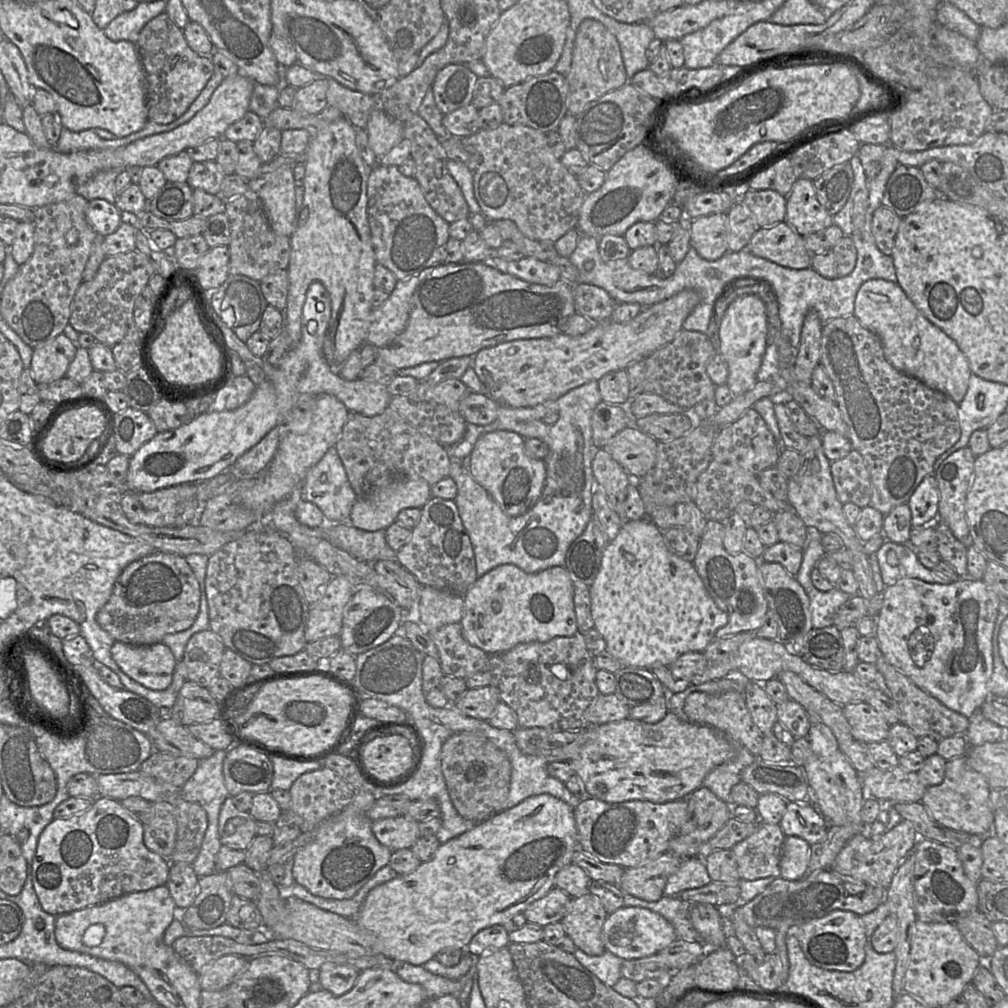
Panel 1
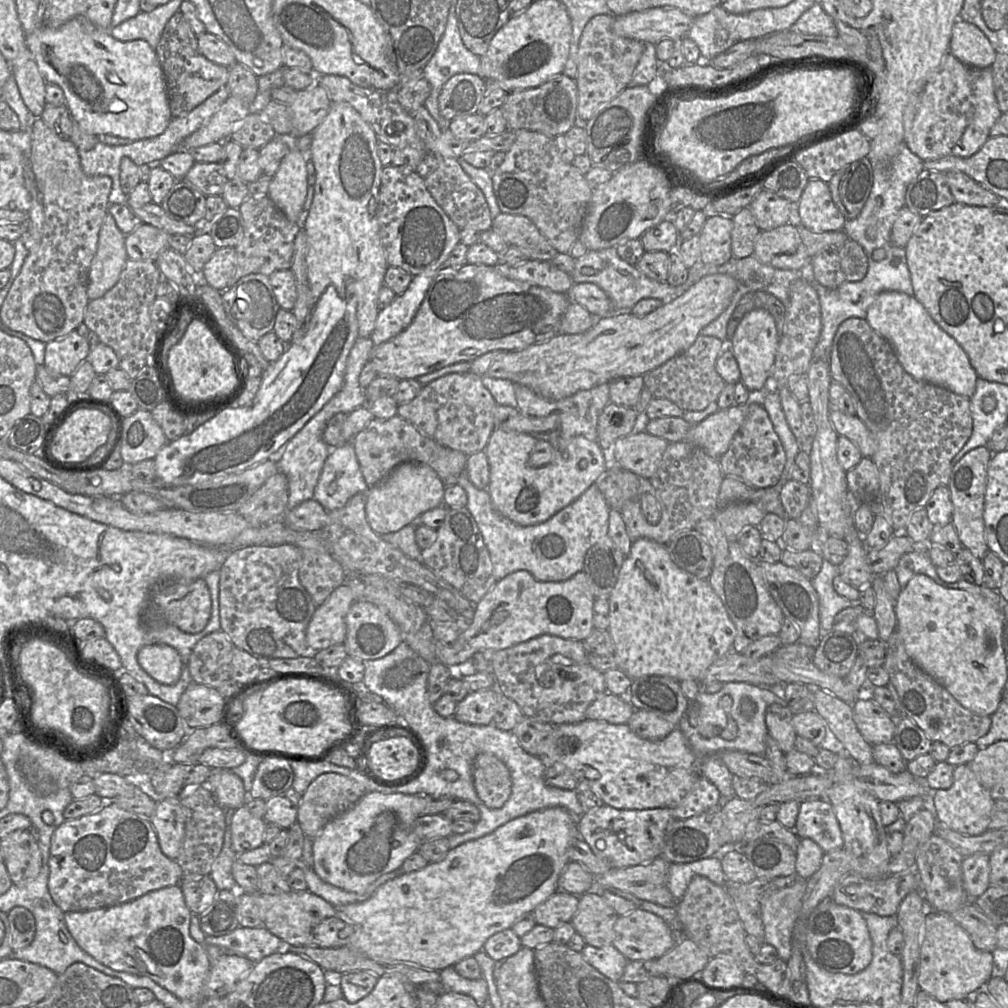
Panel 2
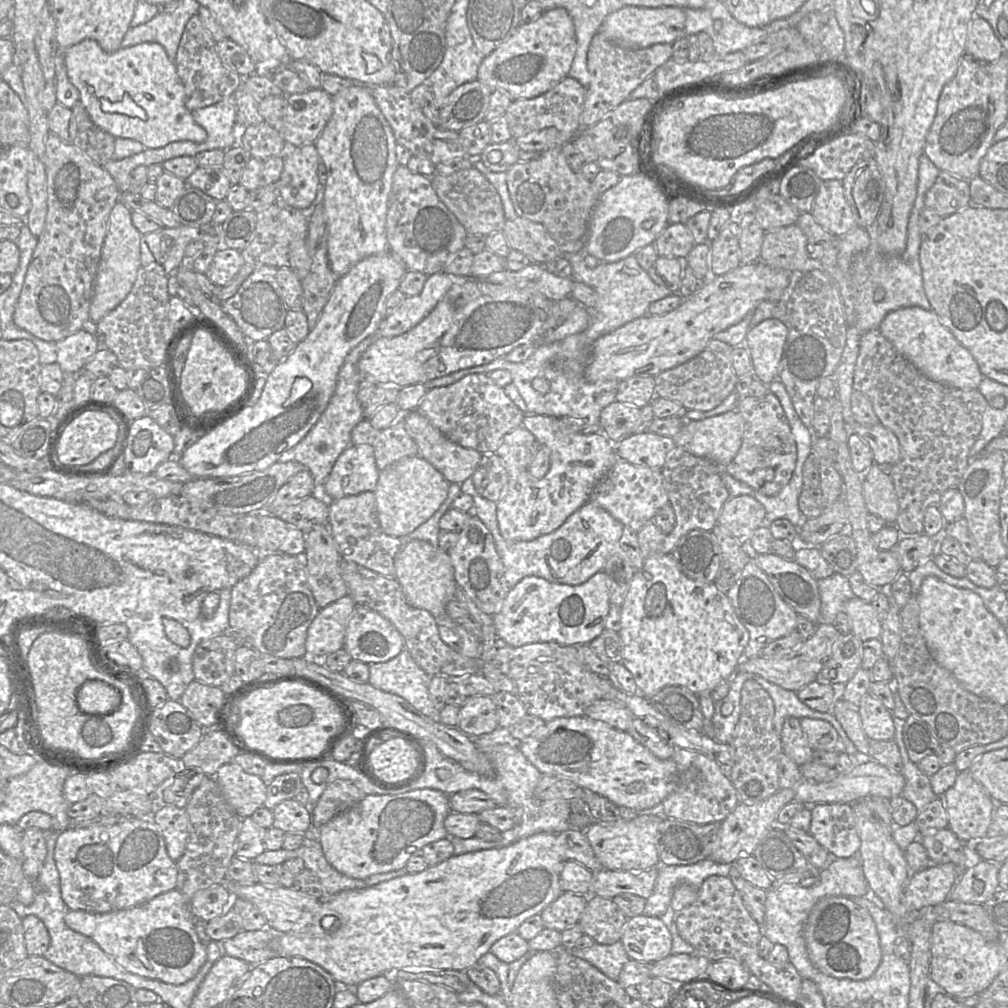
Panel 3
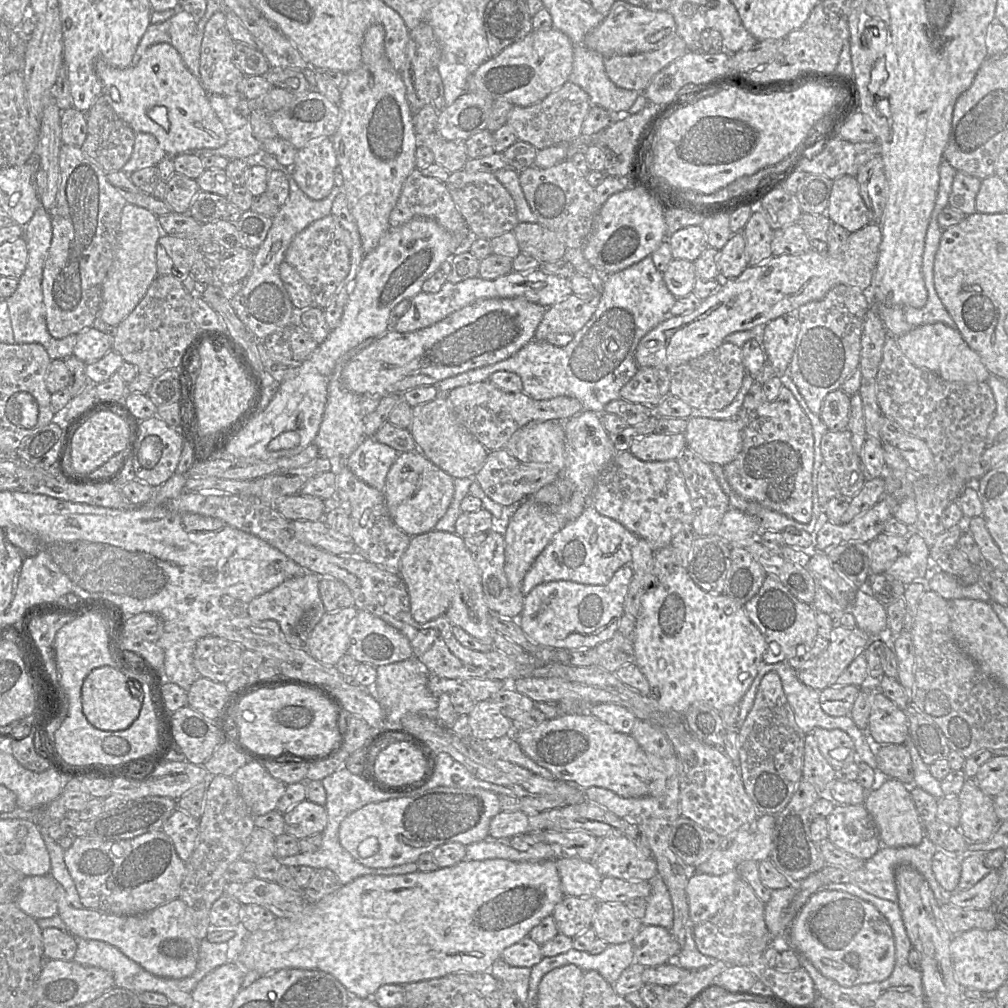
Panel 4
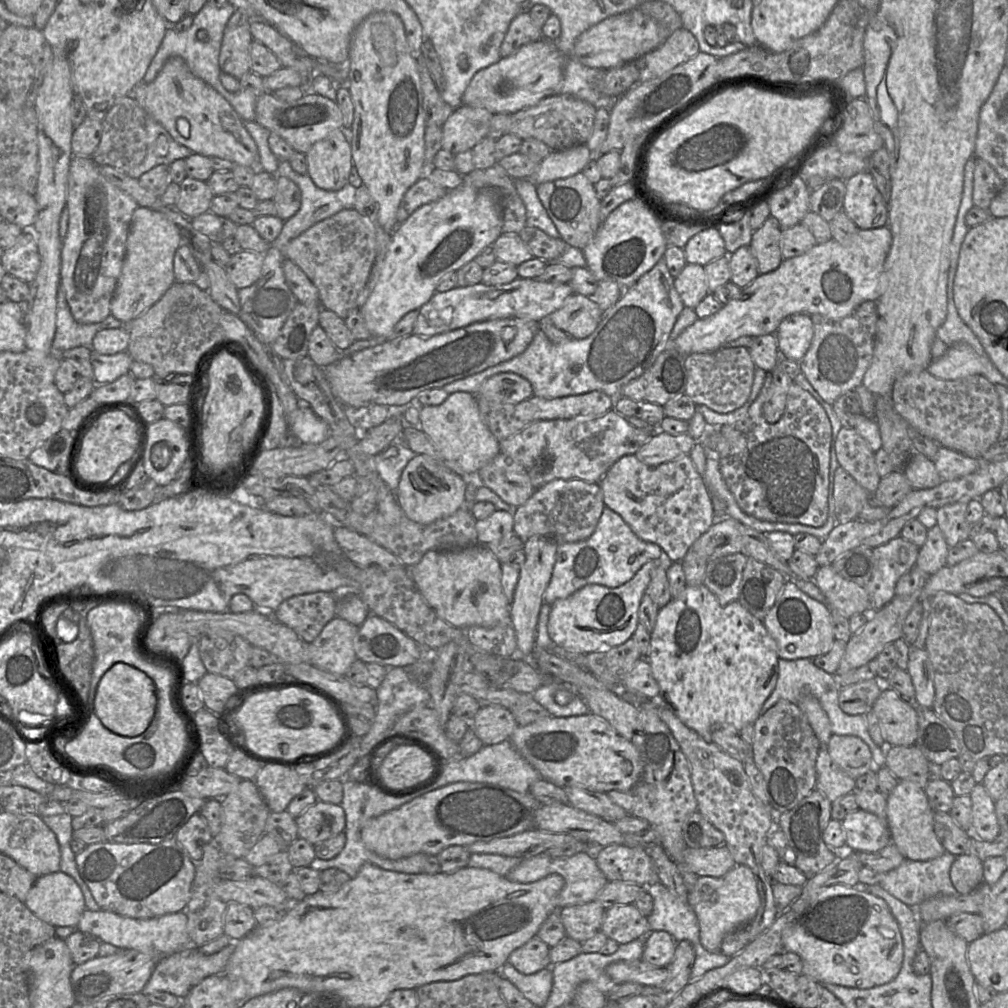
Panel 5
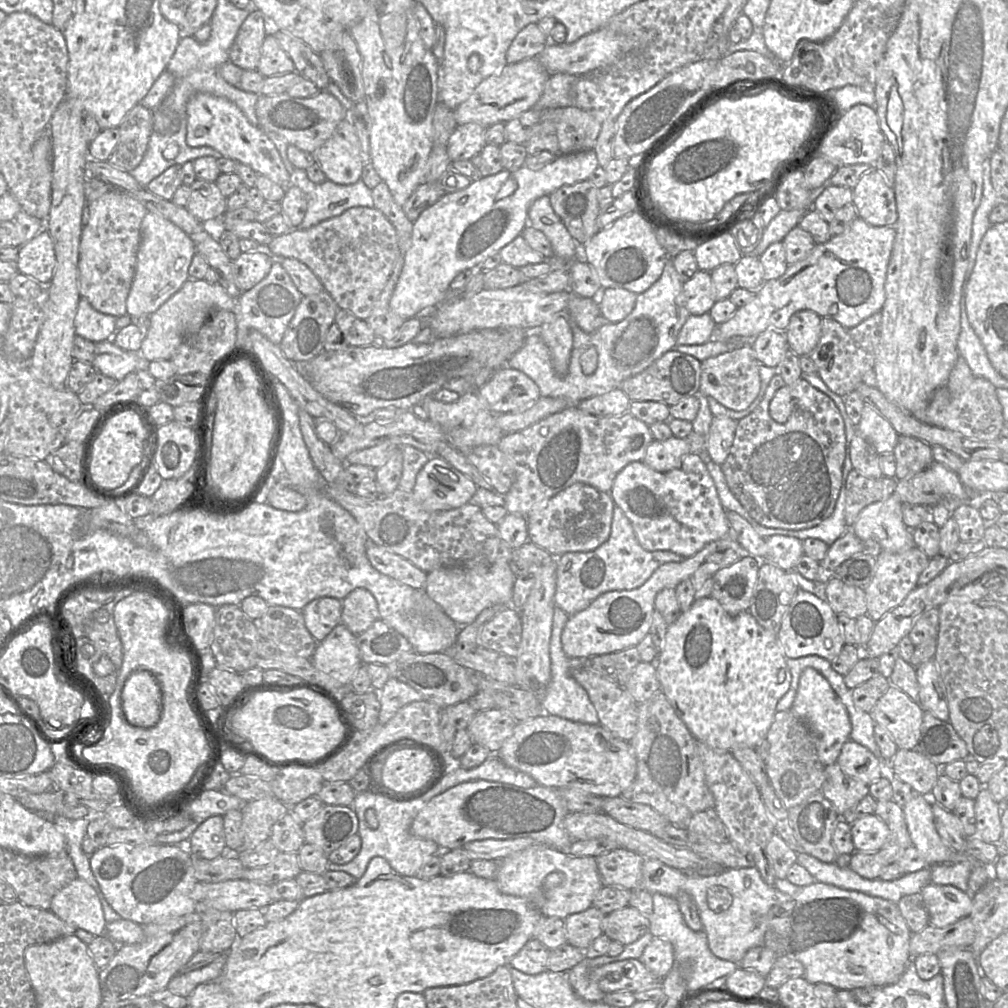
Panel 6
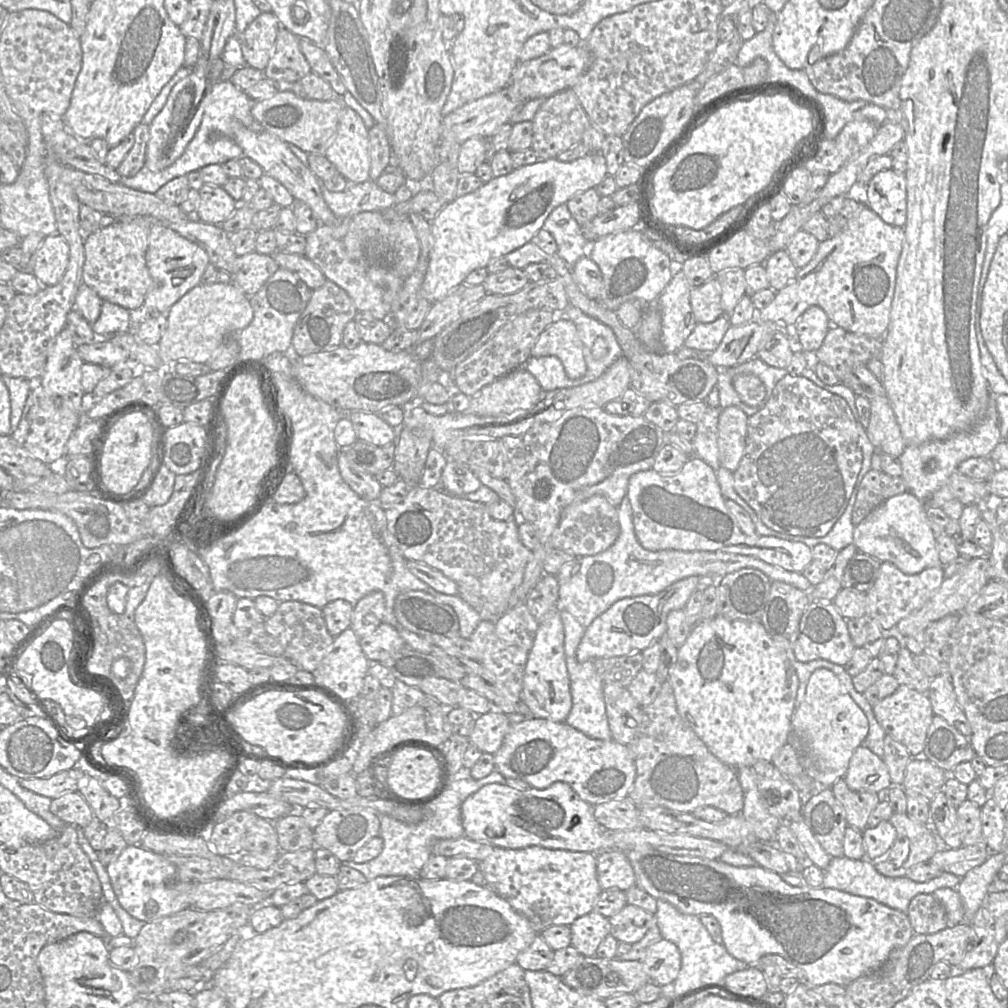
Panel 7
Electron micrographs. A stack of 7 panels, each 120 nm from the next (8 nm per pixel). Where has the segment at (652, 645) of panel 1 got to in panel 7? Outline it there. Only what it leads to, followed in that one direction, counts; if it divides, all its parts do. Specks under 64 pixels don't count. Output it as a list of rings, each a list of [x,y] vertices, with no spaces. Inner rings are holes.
[[[721,615],[708,621],[700,621],[692,628],[685,643],[678,648],[677,660],[669,669],[667,681],[673,687],[677,710],[682,719],[704,742],[710,752],[727,766],[737,769],[743,766],[752,767],[761,760],[771,762],[774,755],[790,740],[792,717],[796,710],[796,696],[799,687],[798,676],[785,649],[769,636],[760,621],[728,620]]]

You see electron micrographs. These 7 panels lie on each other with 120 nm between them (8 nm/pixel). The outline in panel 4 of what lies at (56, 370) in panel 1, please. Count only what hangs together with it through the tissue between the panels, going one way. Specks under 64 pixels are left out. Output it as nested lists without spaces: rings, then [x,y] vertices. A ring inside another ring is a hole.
[[[87,328],[77,334],[73,355],[86,364],[95,362],[113,349],[114,337],[95,329]]]

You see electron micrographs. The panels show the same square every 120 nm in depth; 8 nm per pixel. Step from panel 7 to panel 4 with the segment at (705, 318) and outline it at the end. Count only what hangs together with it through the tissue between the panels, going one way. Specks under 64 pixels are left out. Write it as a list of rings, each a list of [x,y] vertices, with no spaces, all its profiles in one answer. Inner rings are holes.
[[[673,259],[663,272],[663,279],[676,299],[692,294],[697,280],[694,262],[686,259]]]

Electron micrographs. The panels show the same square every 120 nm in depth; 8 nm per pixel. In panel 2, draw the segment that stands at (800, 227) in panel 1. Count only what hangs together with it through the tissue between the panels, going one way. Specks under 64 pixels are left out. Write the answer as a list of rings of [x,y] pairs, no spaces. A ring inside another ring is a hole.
[[[810,179],[795,205],[799,223],[815,233],[842,231],[846,218],[834,203],[828,183]]]

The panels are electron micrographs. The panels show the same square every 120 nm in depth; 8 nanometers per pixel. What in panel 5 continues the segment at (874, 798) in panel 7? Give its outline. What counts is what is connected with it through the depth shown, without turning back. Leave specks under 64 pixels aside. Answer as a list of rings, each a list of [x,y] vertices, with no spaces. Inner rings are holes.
[[[820,745],[816,760],[816,789],[829,801],[853,793],[857,786],[854,778],[847,775],[830,757],[827,747]]]

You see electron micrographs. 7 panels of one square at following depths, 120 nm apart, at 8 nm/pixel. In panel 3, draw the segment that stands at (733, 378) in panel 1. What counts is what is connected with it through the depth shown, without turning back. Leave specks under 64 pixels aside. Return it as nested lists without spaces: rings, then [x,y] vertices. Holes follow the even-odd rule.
[[[770,318],[749,330],[744,346],[750,352],[753,373],[766,385],[777,378],[788,328],[780,320]]]

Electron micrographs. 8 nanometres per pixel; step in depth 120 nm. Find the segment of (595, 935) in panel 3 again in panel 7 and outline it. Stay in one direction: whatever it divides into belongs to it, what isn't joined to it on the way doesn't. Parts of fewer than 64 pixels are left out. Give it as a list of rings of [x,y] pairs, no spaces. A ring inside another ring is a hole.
[[[627,904],[609,918],[610,935],[619,942],[633,945],[646,935],[653,925],[654,917],[655,915],[638,906]]]

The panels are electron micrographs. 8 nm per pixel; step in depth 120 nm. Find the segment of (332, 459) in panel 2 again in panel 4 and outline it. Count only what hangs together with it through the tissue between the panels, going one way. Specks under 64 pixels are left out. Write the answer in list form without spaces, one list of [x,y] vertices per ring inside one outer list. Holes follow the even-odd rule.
[[[373,437],[364,438],[349,455],[345,466],[367,485],[383,492],[387,473],[399,453]]]

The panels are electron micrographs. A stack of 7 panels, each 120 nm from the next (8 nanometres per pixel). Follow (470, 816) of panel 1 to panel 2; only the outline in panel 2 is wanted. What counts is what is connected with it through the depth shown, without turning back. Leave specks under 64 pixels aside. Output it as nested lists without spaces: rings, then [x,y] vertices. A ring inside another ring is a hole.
[[[489,753],[478,754],[473,762],[473,782],[478,798],[488,809],[499,809],[509,799],[512,780],[507,766]]]

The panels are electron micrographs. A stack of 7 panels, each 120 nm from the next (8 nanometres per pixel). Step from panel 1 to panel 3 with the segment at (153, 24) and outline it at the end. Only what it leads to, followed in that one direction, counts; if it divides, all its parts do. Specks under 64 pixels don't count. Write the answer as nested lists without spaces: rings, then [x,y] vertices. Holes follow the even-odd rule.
[[[198,15],[186,23],[174,64],[185,89],[185,106],[193,111],[213,105],[228,96],[234,95],[243,82],[243,77],[227,67],[215,50],[216,41],[206,30]]]

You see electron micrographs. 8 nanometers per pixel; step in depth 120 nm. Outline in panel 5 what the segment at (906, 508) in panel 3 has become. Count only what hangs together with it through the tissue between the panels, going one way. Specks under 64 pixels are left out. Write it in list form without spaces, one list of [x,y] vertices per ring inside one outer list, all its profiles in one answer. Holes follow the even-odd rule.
[[[927,370],[900,374],[893,383],[891,399],[896,412],[921,435],[939,446],[981,459],[999,439],[1002,424],[1001,403],[995,385],[984,375],[955,380],[937,378]],[[959,501],[937,508],[937,526],[943,532],[949,547],[969,539],[975,523],[966,519],[968,501]]]

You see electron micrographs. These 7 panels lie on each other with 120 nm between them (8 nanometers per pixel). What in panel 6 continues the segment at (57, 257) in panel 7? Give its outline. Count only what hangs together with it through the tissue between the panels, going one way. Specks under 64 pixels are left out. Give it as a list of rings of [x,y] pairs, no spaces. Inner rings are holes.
[[[43,229],[19,248],[15,261],[18,271],[41,285],[47,286],[54,273],[56,255],[50,234]]]

